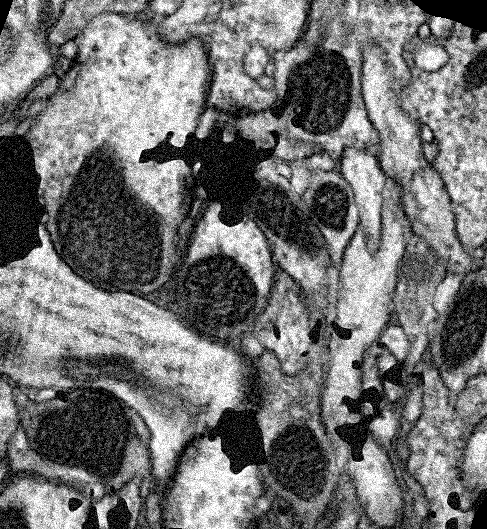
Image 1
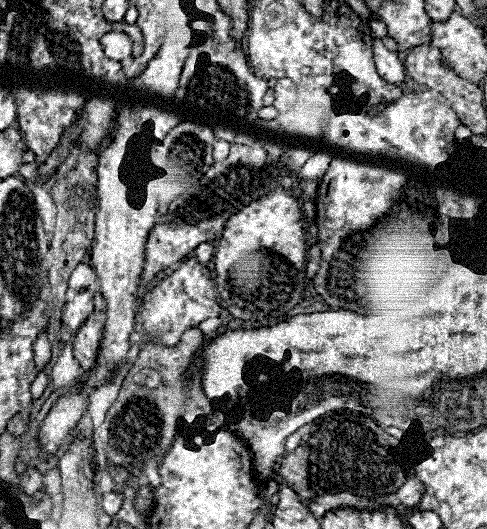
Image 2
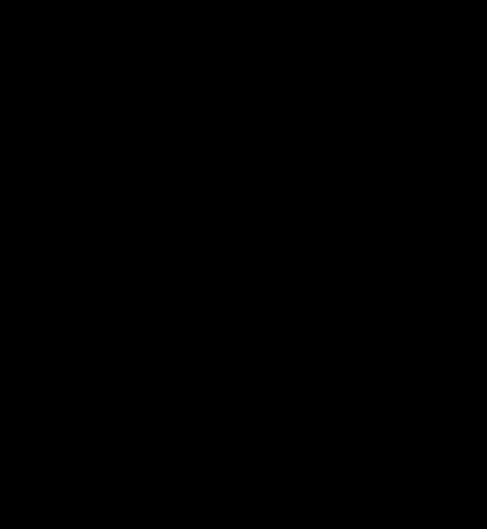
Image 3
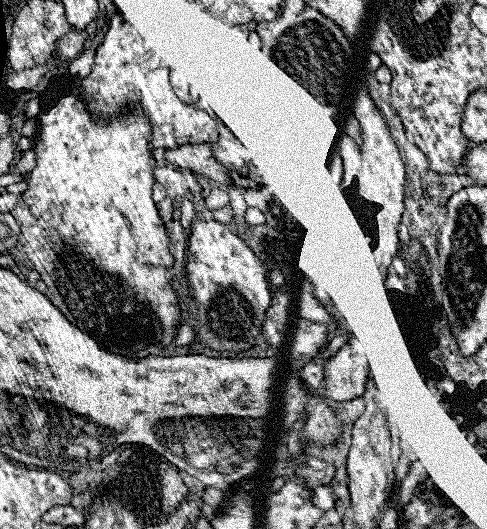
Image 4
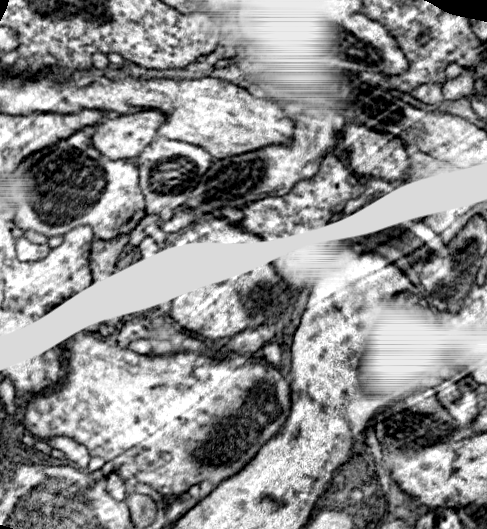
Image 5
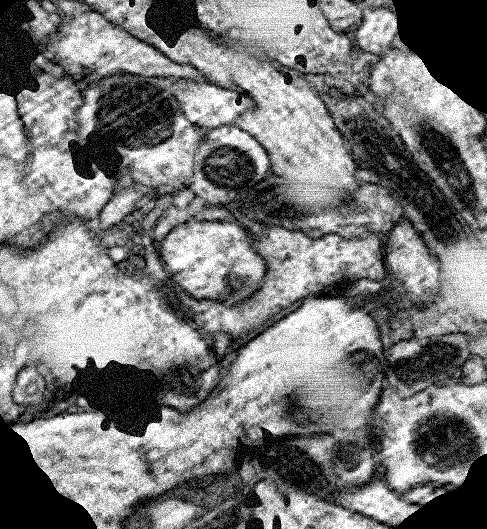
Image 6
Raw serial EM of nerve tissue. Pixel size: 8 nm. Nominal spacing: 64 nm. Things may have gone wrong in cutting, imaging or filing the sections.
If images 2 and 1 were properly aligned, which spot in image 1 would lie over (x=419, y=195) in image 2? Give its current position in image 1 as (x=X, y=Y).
(x=94, y=173)

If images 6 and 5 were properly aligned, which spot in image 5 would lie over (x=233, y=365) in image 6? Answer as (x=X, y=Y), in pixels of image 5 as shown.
(x=295, y=366)

